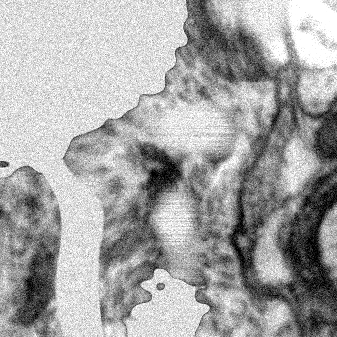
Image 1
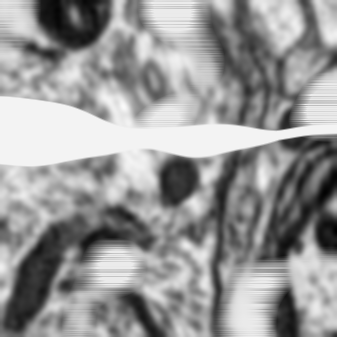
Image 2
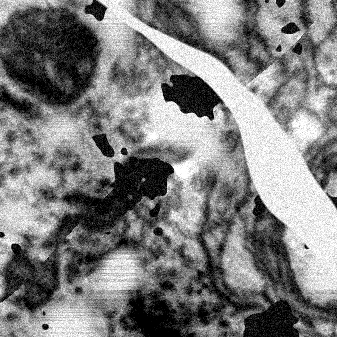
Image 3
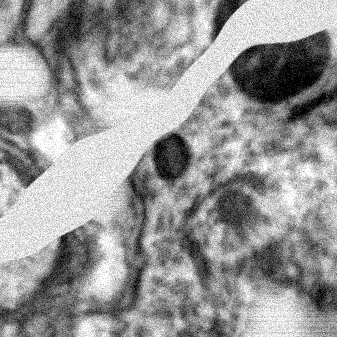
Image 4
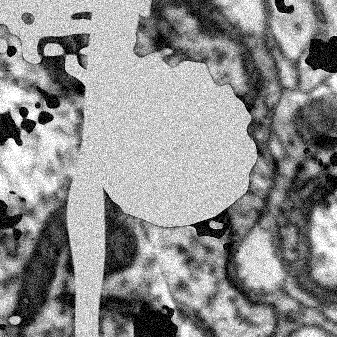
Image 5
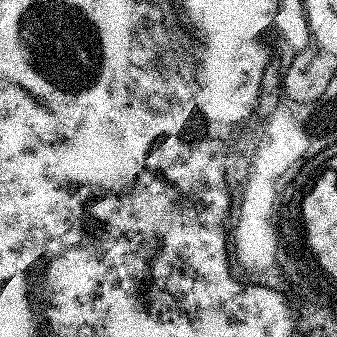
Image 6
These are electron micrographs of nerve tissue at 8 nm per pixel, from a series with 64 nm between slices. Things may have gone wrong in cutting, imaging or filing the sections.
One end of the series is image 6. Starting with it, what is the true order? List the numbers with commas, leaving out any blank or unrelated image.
6, 4, 1, 3, 2, 5

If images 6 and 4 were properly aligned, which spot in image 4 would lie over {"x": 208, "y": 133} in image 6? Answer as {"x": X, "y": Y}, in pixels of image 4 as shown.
{"x": 155, "y": 168}

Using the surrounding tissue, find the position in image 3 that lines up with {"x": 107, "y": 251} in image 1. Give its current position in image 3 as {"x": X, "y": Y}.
{"x": 68, "y": 263}

